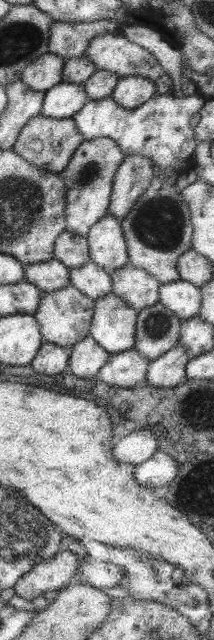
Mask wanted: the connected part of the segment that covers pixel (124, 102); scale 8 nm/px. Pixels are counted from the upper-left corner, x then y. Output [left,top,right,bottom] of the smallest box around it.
[110,76,156,109]

